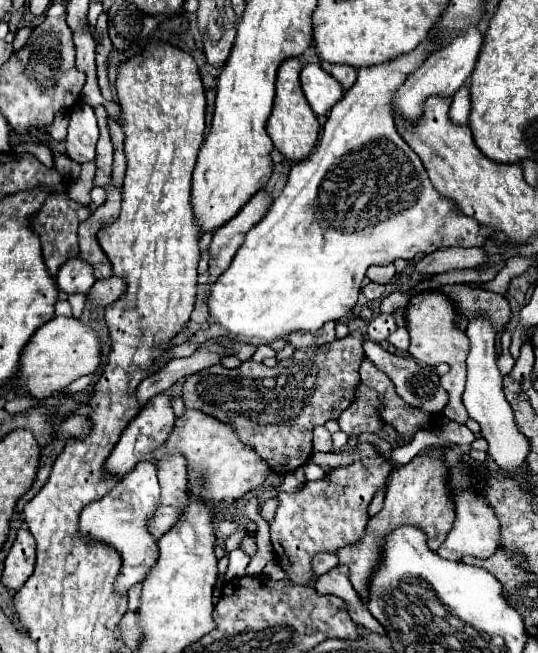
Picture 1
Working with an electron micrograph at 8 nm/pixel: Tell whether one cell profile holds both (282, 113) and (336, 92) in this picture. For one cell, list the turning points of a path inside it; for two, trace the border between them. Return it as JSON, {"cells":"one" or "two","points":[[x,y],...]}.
{"cells":"two","points":[[304,63],[300,73],[301,88],[309,106],[318,115]]}

